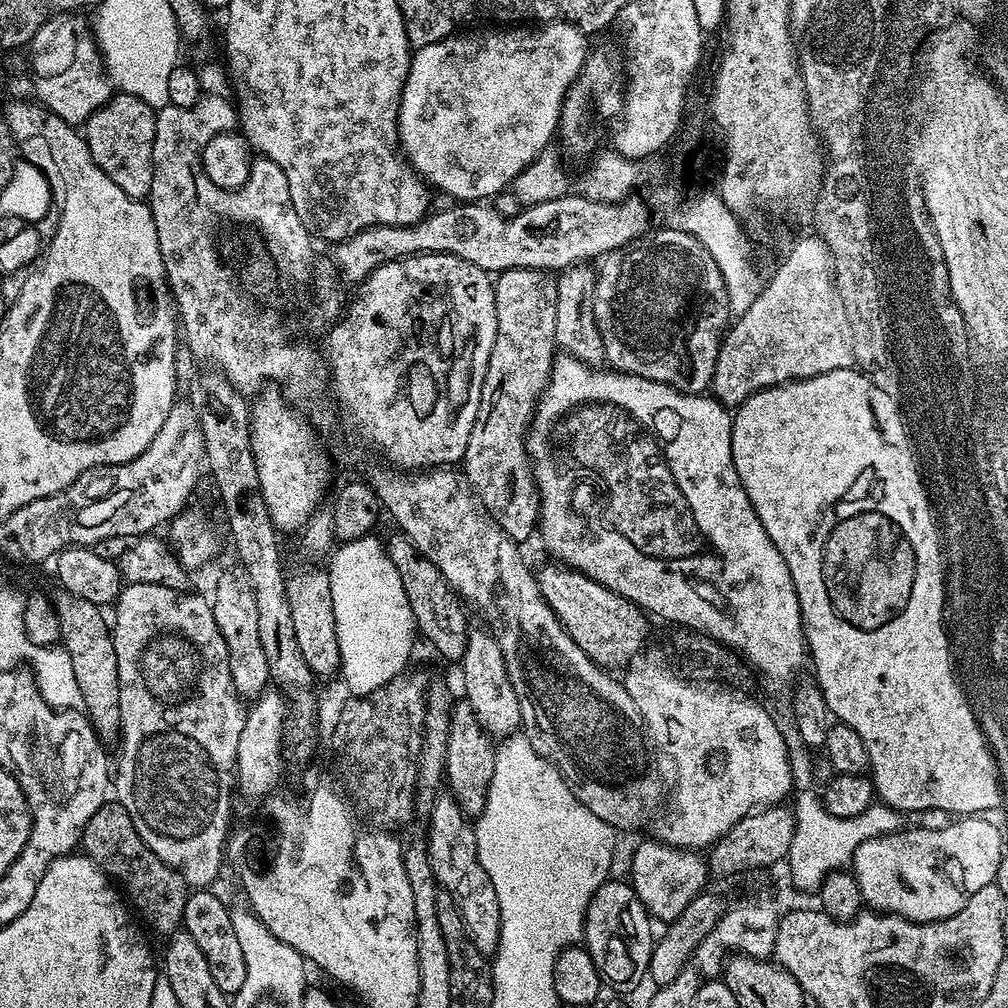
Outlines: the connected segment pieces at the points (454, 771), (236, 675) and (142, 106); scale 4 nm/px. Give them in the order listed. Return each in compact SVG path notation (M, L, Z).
M460 702L453 707L448 731L448 746L446 748L446 784L449 784L451 795L455 796L456 804L463 810L465 816L478 818L484 812L488 801L490 782L494 778L497 745L485 728L480 725L474 710L466 702Z
M243 570L224 572L216 580L216 589L210 595L210 603L214 610L214 622L218 622L218 630L226 642L228 661L230 662L230 678L232 688L245 702L255 702L264 695L270 684L270 666L266 666L266 653L262 650L262 637L258 634L258 602L254 596L254 586L248 573Z
M120 92L107 100L94 114L90 114L82 125L82 135L88 143L94 162L121 188L127 196L147 197L152 189L152 155L154 154L154 130L157 109L150 107L142 98Z

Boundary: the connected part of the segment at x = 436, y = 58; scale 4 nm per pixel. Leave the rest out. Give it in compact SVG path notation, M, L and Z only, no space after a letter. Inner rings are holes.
M544 22L539 26L532 26L536 28L524 28L528 26L512 26L512 28L507 32L507 27L504 26L484 26L481 32L472 32L476 30L460 30L455 34L448 36L444 40L439 40L438 42L434 42L433 44L427 44L425 48L415 49L412 65L410 66L410 70L408 71L408 77L406 78L406 82L404 83L404 93L400 96L400 123L398 125L398 144L402 149L402 155L405 160L408 161L409 164L412 165L413 172L416 173L417 176L420 177L421 180L427 182L433 189L441 188L442 191L445 192L448 196L456 196L457 201L460 202L484 202L489 198L493 198L499 195L500 192L505 191L515 181L516 175L521 172L528 164L531 164L533 160L536 159L537 156L540 155L541 152L545 151L549 147L548 144L558 132L558 125L560 123L560 107L564 104L564 96L568 92L568 88L572 85L576 80L576 76L582 70L582 66L584 65L584 60L587 58L590 51L590 44L587 44L585 33L581 32L580 29L576 28L572 24L565 24L563 22Z

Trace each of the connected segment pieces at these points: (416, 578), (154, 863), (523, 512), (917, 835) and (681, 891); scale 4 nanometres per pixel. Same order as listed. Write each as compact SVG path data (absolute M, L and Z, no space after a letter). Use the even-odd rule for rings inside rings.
M402 534L395 535L387 540L386 551L399 572L417 631L424 634L444 659L456 663L463 661L470 631L470 623L468 624L463 603L446 582L442 572L417 551L411 540Z
M106 802L90 818L84 828L82 852L104 871L109 880L119 885L130 904L132 899L131 907L136 907L141 918L154 931L161 932L161 937L171 936L183 925L190 895L187 882L162 858L158 858L158 854L154 854L146 842L142 842L130 814L126 814L119 802Z
M512 268L509 272L501 272L494 280L494 302L496 303L496 337L494 346L490 350L490 362L486 370L486 378L482 382L482 394L480 395L480 405L478 414L474 418L474 430L470 430L470 442L466 442L466 450L462 461L462 471L468 478L468 484L478 497L478 503L491 516L508 537L517 542L525 542L534 536L534 529L540 519L540 494L536 491L536 480L532 477L532 462L528 459L528 445L526 437L528 426L532 422L532 417L536 414L536 401L544 393L544 387L548 384L548 379L552 376L552 361L558 355L556 346L556 303L558 302L558 290L556 281L547 271L539 268Z
M960 818L946 830L928 830L921 826L910 828L881 834L858 846L854 857L854 875L861 888L863 903L869 909L921 922L945 920L958 914L968 899L978 894L978 890L995 881L1006 845L1001 829L996 829L988 818Z
M651 839L640 843L633 852L628 878L649 915L655 921L669 924L707 887L710 873L707 861L697 851L670 847L661 840Z

